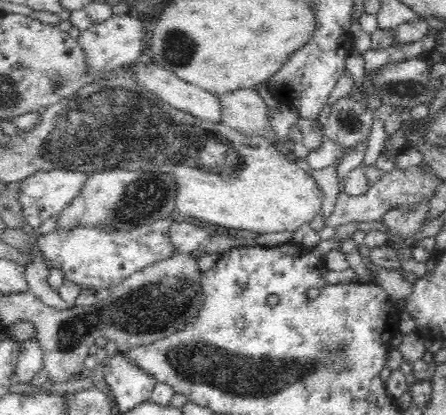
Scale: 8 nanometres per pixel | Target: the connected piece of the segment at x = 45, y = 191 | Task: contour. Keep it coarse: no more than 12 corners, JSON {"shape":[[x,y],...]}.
{"shape":[[38,171],[19,184],[24,221],[37,229],[81,195],[85,171]]}

